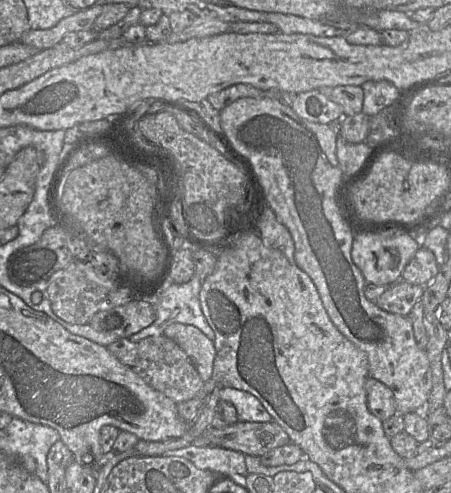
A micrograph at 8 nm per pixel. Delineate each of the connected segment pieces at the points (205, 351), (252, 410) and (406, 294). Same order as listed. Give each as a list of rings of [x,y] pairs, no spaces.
[[[172,323],[165,328],[163,335],[176,342],[188,355],[203,382],[211,378],[215,346],[200,329],[193,325]]]
[[[232,387],[220,391],[220,400],[232,404],[240,422],[271,422],[272,416],[252,394]]]
[[[400,279],[373,302],[387,312],[408,316],[414,304],[421,299],[424,290],[424,286]]]

